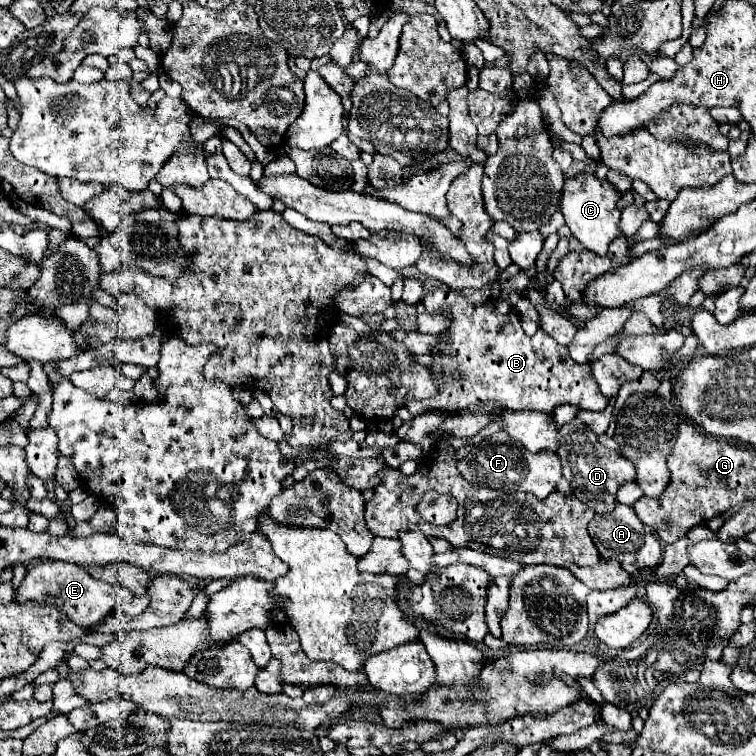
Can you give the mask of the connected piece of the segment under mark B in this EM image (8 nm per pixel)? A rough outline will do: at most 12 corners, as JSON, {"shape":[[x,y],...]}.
{"shape":[[436,284],[454,316],[430,368],[442,410],[484,400],[552,414],[602,412],[590,366],[508,302],[470,304]]}

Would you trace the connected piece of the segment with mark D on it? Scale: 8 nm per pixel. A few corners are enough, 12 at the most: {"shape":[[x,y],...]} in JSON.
{"shape":[[578,418],[560,428],[558,456],[574,496],[612,512],[630,460],[606,450]]}

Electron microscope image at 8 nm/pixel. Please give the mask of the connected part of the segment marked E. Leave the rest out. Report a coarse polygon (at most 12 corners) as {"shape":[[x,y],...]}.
{"shape":[[38,562],[16,602],[48,602],[92,628],[130,592],[70,562]]}

